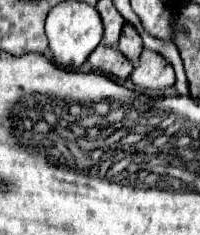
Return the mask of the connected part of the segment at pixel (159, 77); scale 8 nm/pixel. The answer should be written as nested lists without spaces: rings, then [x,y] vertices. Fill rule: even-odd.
[[[144,50],[132,76],[136,86],[148,90],[166,90],[174,84],[174,70],[168,60],[152,50]]]

